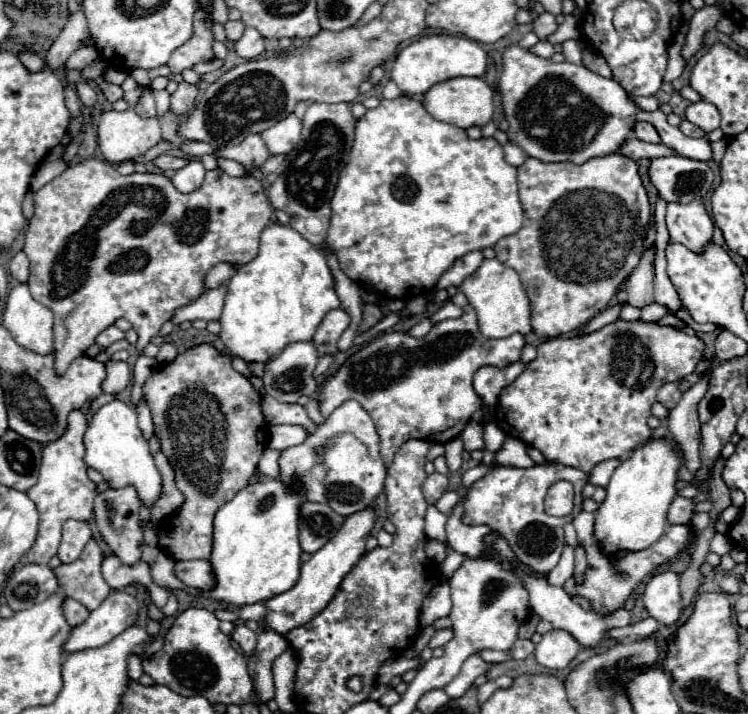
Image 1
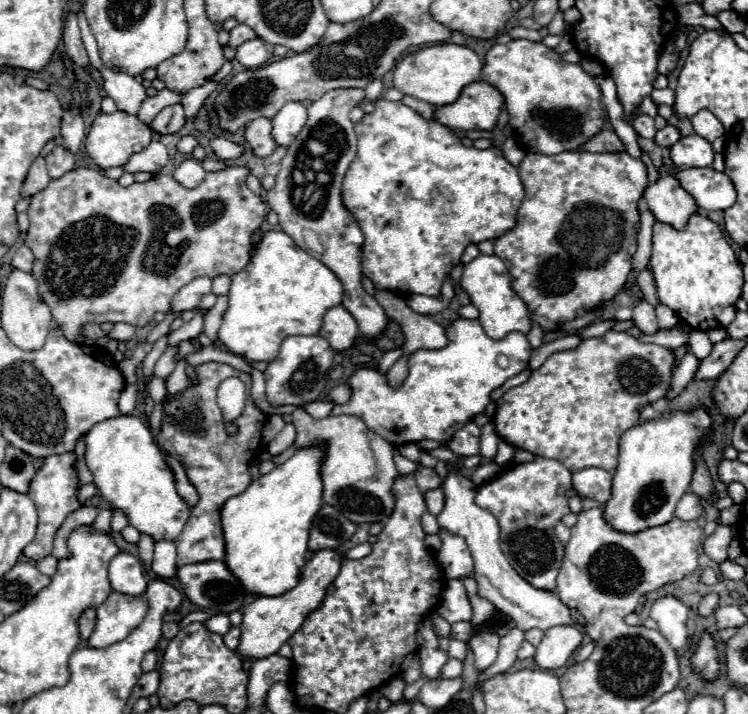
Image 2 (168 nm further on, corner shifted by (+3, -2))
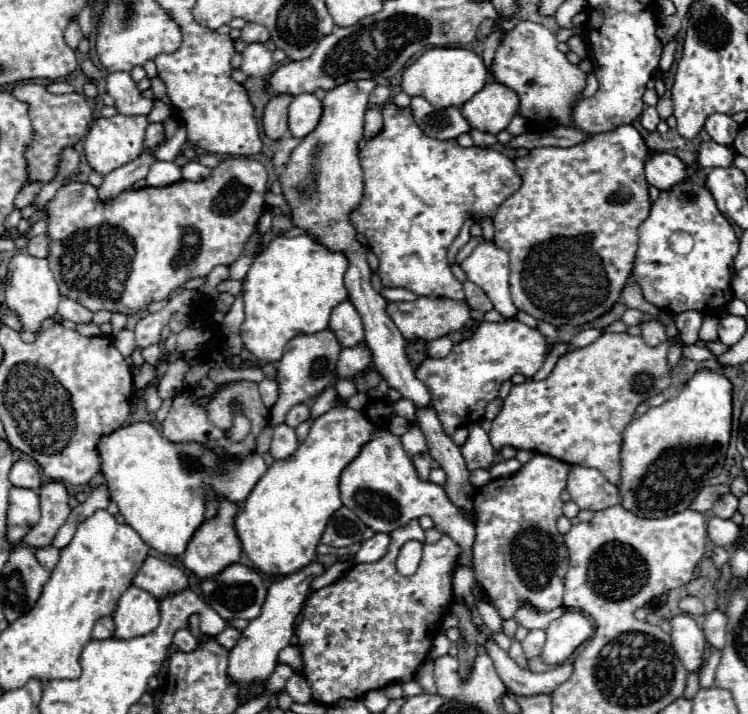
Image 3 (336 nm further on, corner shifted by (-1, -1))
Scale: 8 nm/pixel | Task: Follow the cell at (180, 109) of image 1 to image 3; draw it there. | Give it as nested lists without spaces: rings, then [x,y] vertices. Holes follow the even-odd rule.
[[[148,124],[144,146],[146,148],[152,148],[152,146],[160,144],[162,140],[164,140],[164,128],[162,128],[162,124]]]

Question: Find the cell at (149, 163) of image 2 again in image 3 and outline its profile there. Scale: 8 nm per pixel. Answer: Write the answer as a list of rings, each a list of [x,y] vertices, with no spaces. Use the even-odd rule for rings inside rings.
[[[144,150],[134,162],[128,162],[116,170],[112,170],[110,174],[104,176],[102,184],[98,186],[98,198],[100,202],[108,204],[112,202],[120,192],[130,190],[132,184],[140,178],[146,178],[150,164],[154,162],[154,156],[150,150]]]

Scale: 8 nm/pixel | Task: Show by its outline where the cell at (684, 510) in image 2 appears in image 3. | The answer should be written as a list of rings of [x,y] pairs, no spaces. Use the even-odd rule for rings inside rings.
[[[720,484],[720,486],[704,486],[702,490],[700,490],[700,494],[696,496],[696,500],[692,502],[692,510],[698,510],[698,512],[708,512],[712,506],[714,506],[714,502],[718,500],[718,498],[722,498],[724,494],[728,494],[730,492],[730,486],[726,486],[726,484]]]

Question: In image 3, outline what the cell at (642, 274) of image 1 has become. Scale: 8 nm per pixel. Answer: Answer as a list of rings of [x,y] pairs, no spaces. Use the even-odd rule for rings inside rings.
[[[658,320],[644,322],[640,328],[642,328],[642,338],[648,346],[658,346],[658,344],[666,342],[666,328],[662,322],[658,322]]]

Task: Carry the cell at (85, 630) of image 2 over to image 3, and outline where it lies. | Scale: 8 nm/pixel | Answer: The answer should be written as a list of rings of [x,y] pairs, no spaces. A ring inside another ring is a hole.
[[[106,616],[106,618],[100,618],[100,620],[94,624],[92,638],[104,640],[104,638],[112,638],[112,636],[114,636],[114,620],[112,620],[110,616]]]

